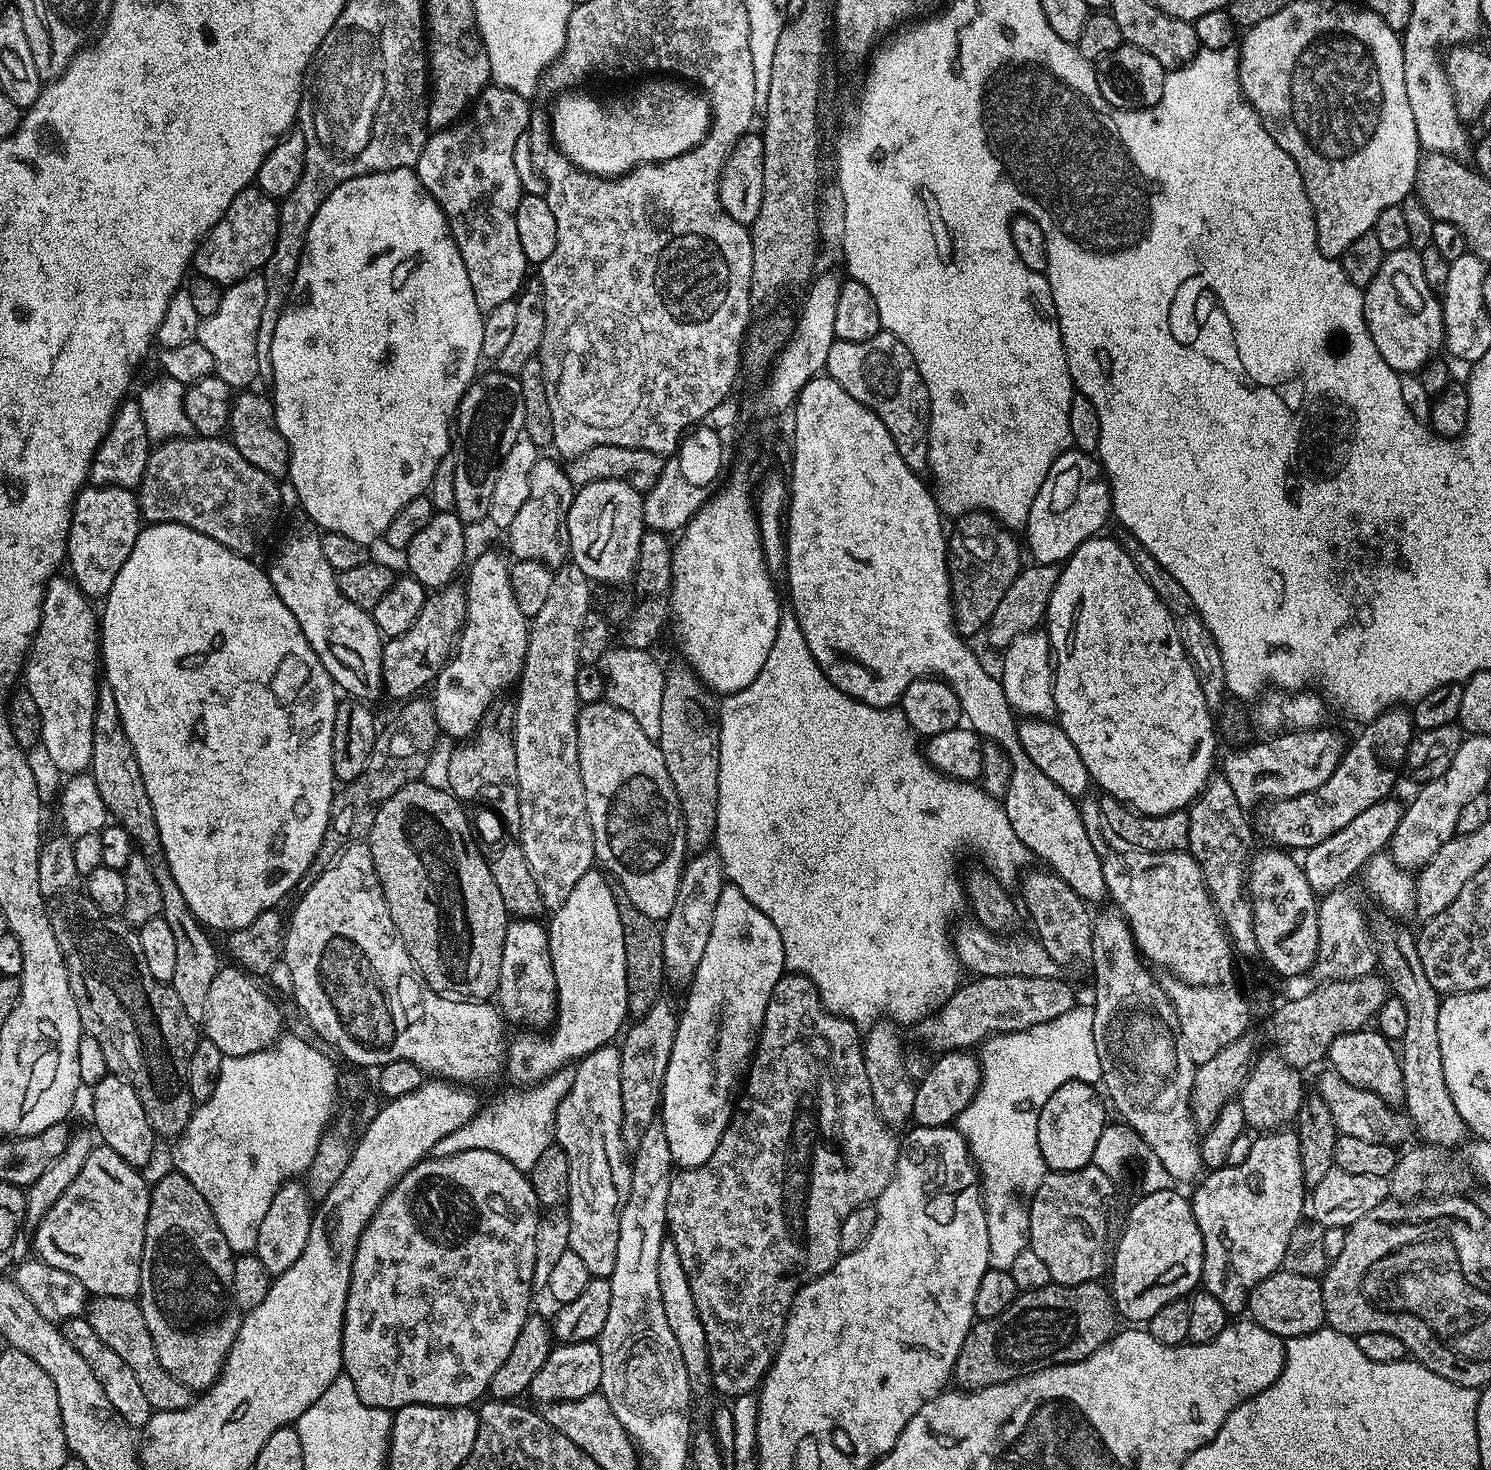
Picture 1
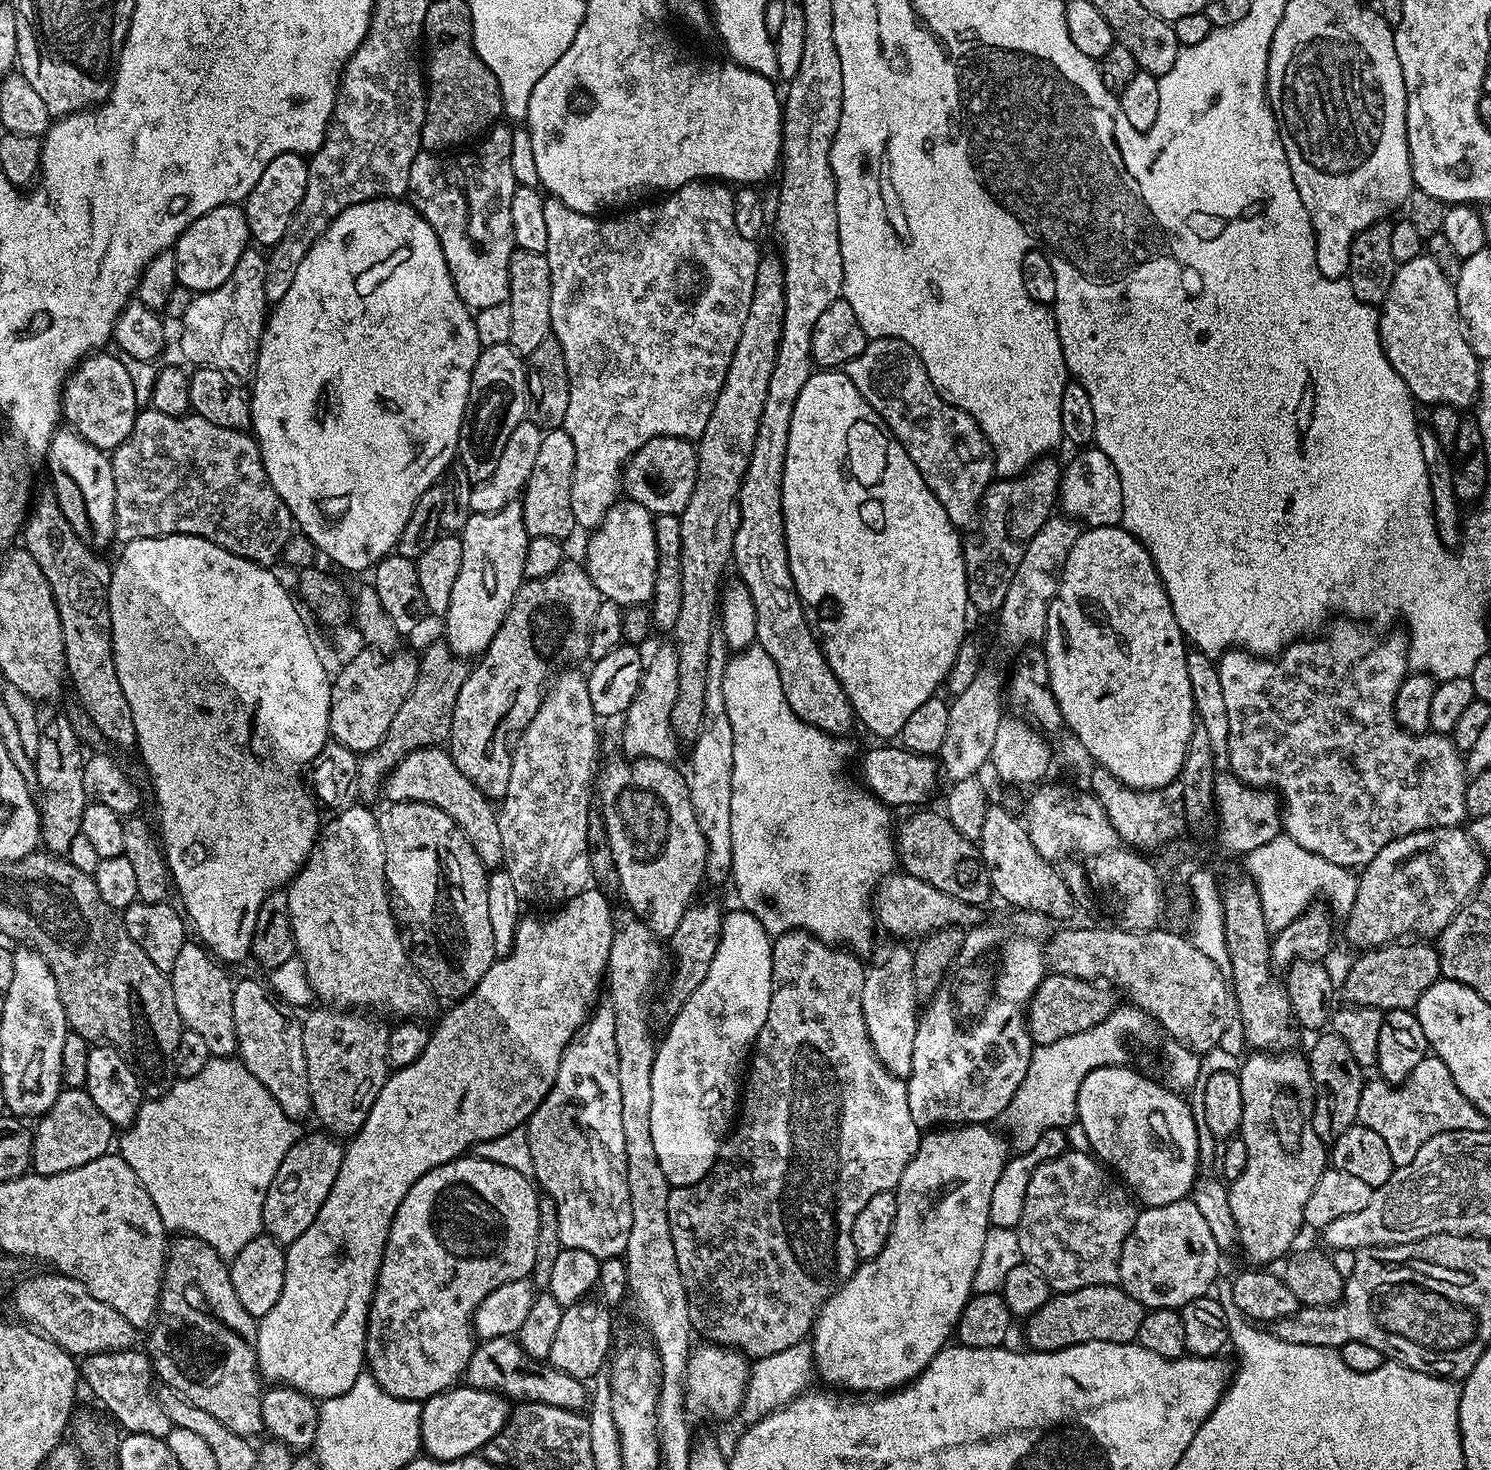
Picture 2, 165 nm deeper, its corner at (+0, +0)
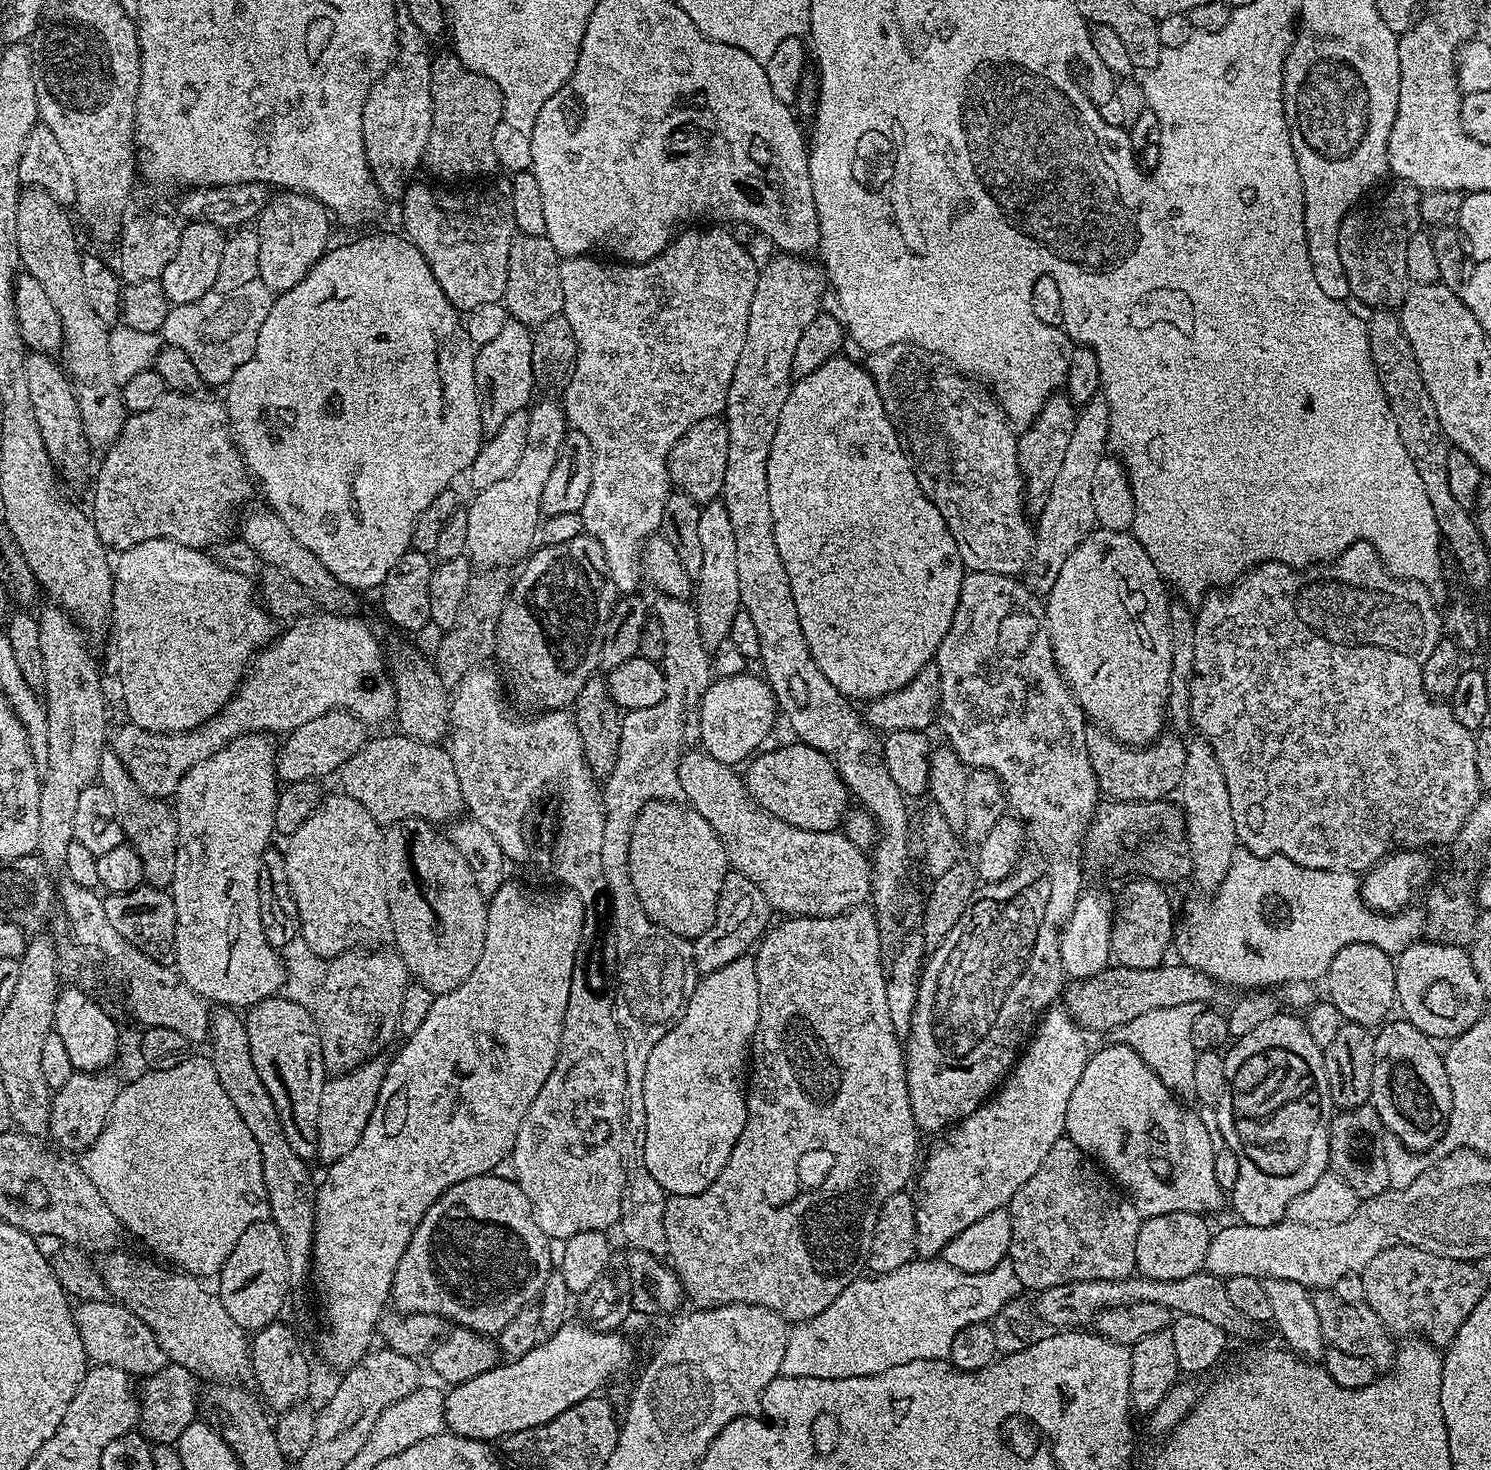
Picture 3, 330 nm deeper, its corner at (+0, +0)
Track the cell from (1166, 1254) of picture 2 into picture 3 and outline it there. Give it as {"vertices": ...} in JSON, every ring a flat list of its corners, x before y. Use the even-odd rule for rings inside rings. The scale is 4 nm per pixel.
{"vertices":[[1171,1212,1147,1217,1138,1230,1136,1243,1136,1272,1150,1280,1170,1282,1190,1278,1204,1268,1204,1259,1212,1232,1203,1215,1198,1212]]}

